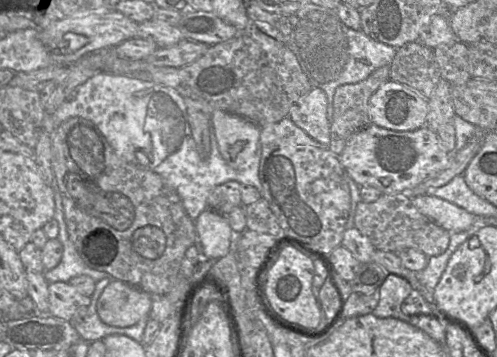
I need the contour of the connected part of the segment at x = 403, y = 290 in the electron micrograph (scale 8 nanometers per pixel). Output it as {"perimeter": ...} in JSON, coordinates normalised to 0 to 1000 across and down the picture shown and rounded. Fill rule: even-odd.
{"perimeter":[[[785,765],[761,810],[765,838],[748,880],[765,891],[799,891],[823,905],[823,882],[809,871],[807,857],[829,815],[831,804],[823,787]]]}

